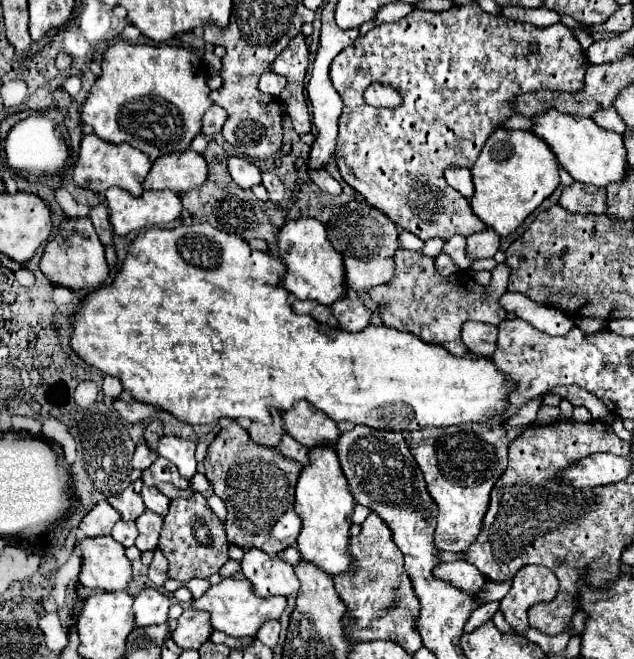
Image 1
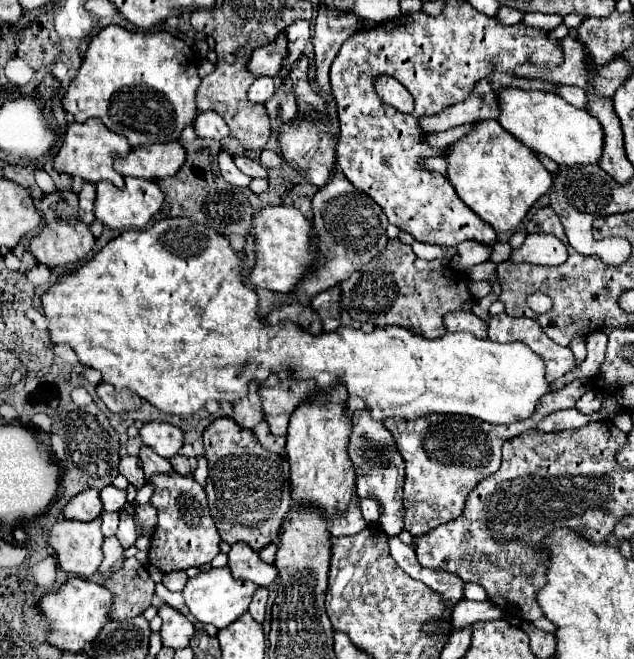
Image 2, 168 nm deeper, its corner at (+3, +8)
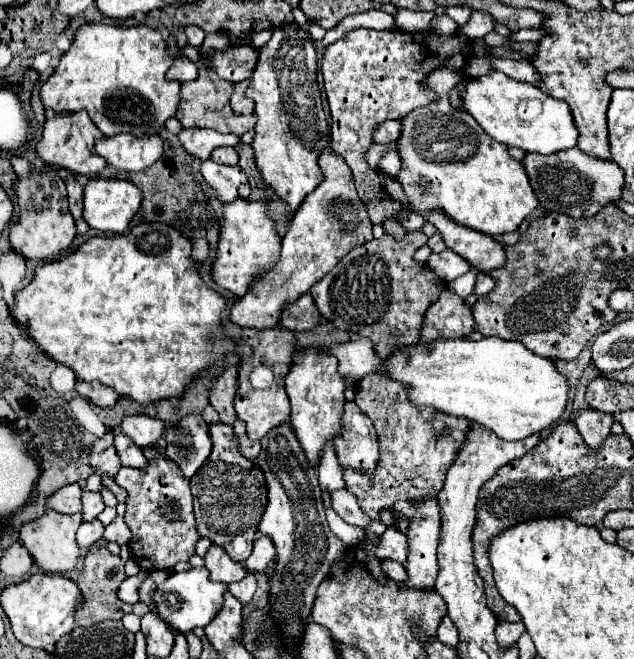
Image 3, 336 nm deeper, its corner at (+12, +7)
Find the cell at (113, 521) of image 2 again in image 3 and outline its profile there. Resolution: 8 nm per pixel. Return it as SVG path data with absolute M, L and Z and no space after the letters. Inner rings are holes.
M100 520L84 522L84 524L78 528L78 534L76 534L82 554L88 552L88 548L90 548L98 538L102 538L102 534L104 534L104 524L102 524Z

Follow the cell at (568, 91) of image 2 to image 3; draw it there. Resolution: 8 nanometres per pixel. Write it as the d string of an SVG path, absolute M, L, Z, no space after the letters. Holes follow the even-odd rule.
M494 60L492 66L498 72L504 72L508 78L514 78L518 82L528 82L536 88L542 84L540 74L536 72L536 68L528 60L518 60L518 62L514 62L514 60Z

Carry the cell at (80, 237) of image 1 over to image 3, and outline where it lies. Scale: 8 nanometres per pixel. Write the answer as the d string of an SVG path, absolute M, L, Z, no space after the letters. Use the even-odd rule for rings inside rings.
M48 166L32 168L32 174L26 178L20 178L16 188L18 194L18 206L20 206L20 218L16 224L10 226L10 242L16 254L30 258L30 260L40 260L40 262L50 262L60 258L64 252L70 250L74 238L76 238L76 224L72 214L68 212L68 198L66 198L66 186L64 180L46 176L44 172Z

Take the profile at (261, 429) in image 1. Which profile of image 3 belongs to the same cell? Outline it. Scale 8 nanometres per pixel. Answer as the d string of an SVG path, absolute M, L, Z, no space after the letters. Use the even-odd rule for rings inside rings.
M236 366L224 370L210 390L210 404L220 414L220 420L228 426L232 426L238 418L234 410L236 390L238 390L238 368Z

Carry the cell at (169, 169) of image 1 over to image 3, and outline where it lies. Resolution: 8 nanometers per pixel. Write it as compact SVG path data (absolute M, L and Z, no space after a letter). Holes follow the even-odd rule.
M128 134L104 138L96 142L96 152L118 172L142 172L164 154L160 136L136 138Z

